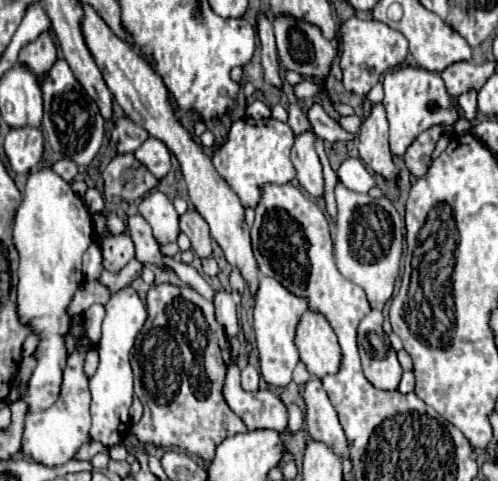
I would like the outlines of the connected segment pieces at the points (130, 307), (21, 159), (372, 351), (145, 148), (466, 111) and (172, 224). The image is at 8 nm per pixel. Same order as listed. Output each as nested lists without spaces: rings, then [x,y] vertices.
[[[127,286],[113,294],[113,298],[105,304],[107,316],[103,320],[103,336],[97,346],[99,350],[99,368],[89,380],[91,388],[91,440],[101,442],[103,446],[111,448],[123,442],[123,436],[129,430],[129,406],[133,400],[133,372],[129,364],[129,352],[133,348],[135,336],[145,324],[147,310],[141,302],[139,294]]]
[[[13,128],[3,142],[5,156],[11,170],[17,174],[27,174],[35,168],[43,154],[43,134],[37,128]]]
[[[371,310],[359,322],[357,342],[359,342],[363,374],[379,390],[397,390],[403,370],[381,324],[383,324],[383,314],[379,310]]]
[[[149,136],[149,138],[135,150],[135,158],[137,158],[143,166],[147,166],[147,170],[149,170],[155,178],[163,178],[163,176],[167,176],[167,172],[171,170],[171,154],[169,154],[169,148],[167,148],[161,140],[157,140],[157,138],[153,138],[153,136]]]
[[[469,90],[469,92],[461,94],[457,98],[457,102],[459,102],[459,108],[461,108],[463,116],[467,120],[473,120],[475,118],[475,112],[477,112],[477,90]]]
[[[153,190],[139,204],[139,214],[153,228],[153,236],[159,244],[175,242],[179,234],[179,214],[173,208],[173,202],[163,194]]]

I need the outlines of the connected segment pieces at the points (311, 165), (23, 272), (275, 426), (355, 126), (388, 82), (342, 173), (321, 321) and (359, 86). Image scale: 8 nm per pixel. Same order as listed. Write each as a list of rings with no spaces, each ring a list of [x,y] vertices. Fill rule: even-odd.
[[[311,130],[297,136],[295,146],[291,150],[291,160],[295,164],[299,184],[313,198],[321,198],[323,196],[323,172],[321,172],[321,162],[317,158],[317,152],[313,148],[313,142],[315,142],[315,134]]]
[[[41,168],[29,174],[27,184],[25,184],[25,194],[23,202],[17,210],[15,226],[13,226],[13,242],[19,252],[19,286],[17,286],[17,316],[21,324],[25,324],[35,336],[39,336],[39,344],[35,348],[35,360],[37,368],[33,370],[33,376],[29,378],[29,392],[21,396],[21,392],[13,390],[5,402],[11,404],[15,400],[23,400],[29,408],[29,412],[41,412],[45,408],[51,408],[57,402],[59,390],[61,390],[61,378],[63,378],[63,368],[67,362],[67,350],[65,350],[65,334],[69,332],[71,326],[71,316],[67,314],[69,302],[75,294],[75,290],[83,282],[81,274],[81,256],[89,248],[93,240],[93,222],[89,212],[79,212],[83,208],[81,198],[71,190],[71,186],[55,174],[51,168]]]
[[[235,364],[227,370],[223,396],[229,408],[245,422],[249,430],[271,428],[277,432],[287,430],[287,406],[271,390],[245,392],[239,384],[239,368]]]
[[[339,116],[337,122],[341,124],[341,128],[345,128],[351,134],[355,134],[359,130],[359,126],[361,126],[361,118],[359,116]]]
[[[401,66],[385,74],[383,80],[385,88],[385,98],[383,106],[387,110],[387,120],[389,120],[389,148],[393,156],[403,156],[405,150],[411,146],[411,142],[427,128],[435,124],[445,124],[447,130],[445,134],[451,134],[455,120],[459,118],[457,108],[453,106],[451,96],[445,90],[445,84],[437,72],[429,72],[425,68],[411,68],[411,66]]]
[[[347,158],[341,162],[341,166],[337,168],[337,176],[339,180],[355,192],[363,192],[367,194],[373,186],[377,186],[375,176],[365,168],[365,164],[359,158]]]
[[[307,310],[301,316],[295,332],[295,346],[299,350],[299,360],[305,364],[309,374],[317,378],[335,374],[341,366],[337,336],[319,312]]]
[[[353,16],[347,22],[341,24],[341,70],[343,70],[343,86],[349,92],[355,92],[357,96],[365,98],[365,94],[377,84],[379,76],[387,70],[399,66],[407,58],[407,40],[401,32],[389,28],[383,22]]]

